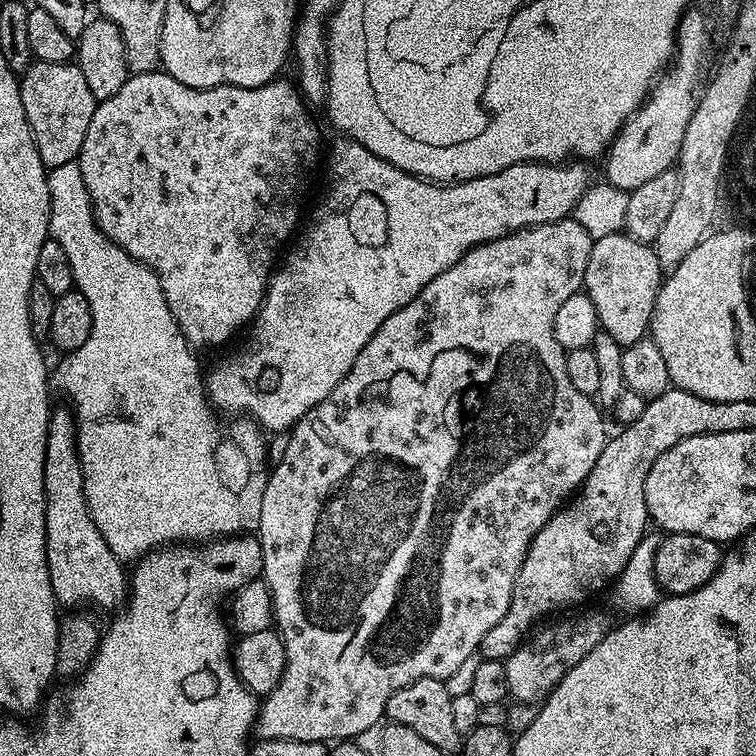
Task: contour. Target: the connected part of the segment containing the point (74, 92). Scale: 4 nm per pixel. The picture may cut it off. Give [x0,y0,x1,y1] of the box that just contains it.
[19,60,98,169]

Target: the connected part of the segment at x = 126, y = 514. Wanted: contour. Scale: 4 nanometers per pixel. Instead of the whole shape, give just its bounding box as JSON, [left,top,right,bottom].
[50,234,270,562]

